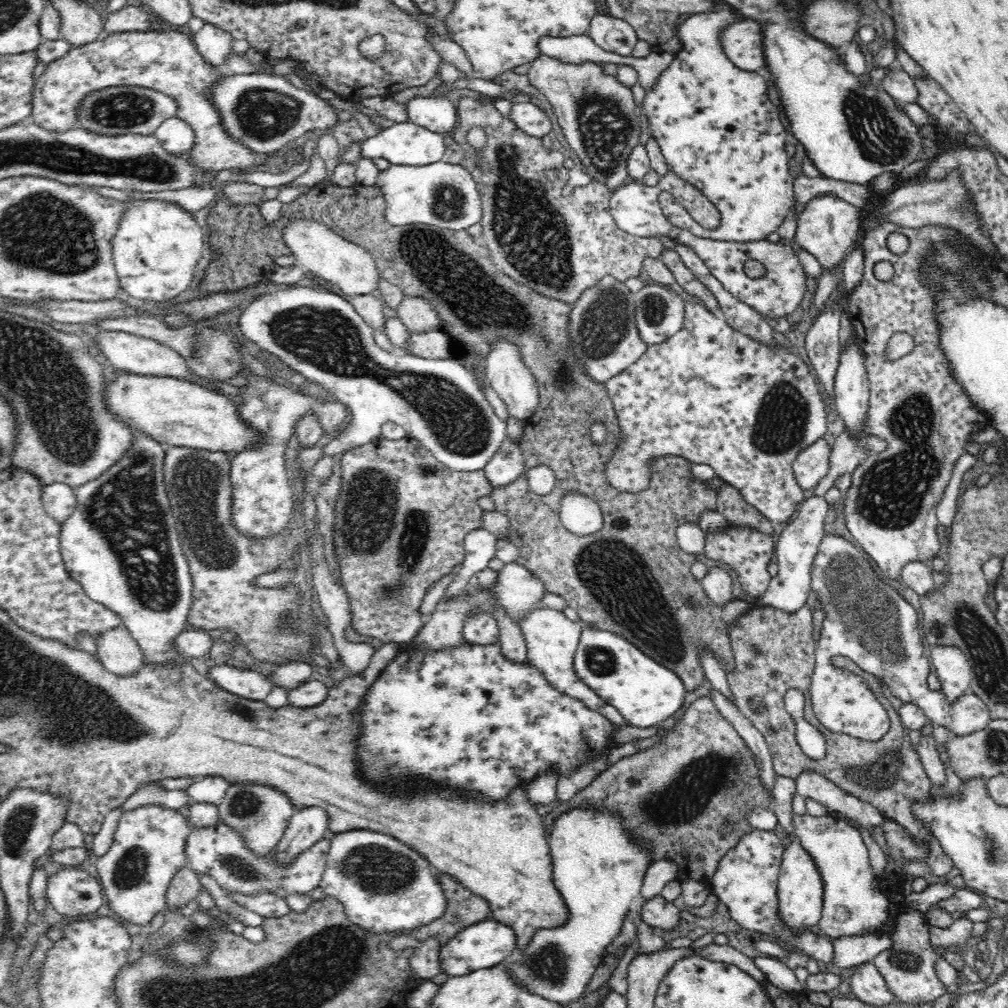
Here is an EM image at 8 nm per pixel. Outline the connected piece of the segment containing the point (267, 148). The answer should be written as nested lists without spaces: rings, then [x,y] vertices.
[[[251,73],[224,76],[218,86],[214,86],[211,98],[228,134],[260,154],[280,151],[310,130],[319,133],[331,130],[340,121],[340,111],[328,100],[313,91],[293,86],[280,75]]]

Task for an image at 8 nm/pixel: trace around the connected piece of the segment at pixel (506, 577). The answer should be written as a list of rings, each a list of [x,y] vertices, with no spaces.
[[[515,561],[498,571],[495,598],[509,617],[524,617],[533,609],[546,608],[542,603],[546,592],[540,580]]]

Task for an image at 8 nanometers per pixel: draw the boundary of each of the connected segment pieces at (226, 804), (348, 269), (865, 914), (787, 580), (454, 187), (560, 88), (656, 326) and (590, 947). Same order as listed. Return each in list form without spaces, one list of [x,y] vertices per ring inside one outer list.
[[[248,783],[231,784],[217,807],[220,823],[240,833],[244,845],[254,853],[254,857],[265,857],[272,852],[296,811],[292,801],[284,793],[268,785]]]
[[[316,218],[289,220],[282,226],[282,239],[288,245],[298,266],[318,278],[332,282],[332,286],[338,286],[346,297],[376,293],[381,276],[370,253],[364,247],[347,241]]]
[[[792,809],[791,823],[802,848],[817,866],[824,881],[824,898],[821,919],[818,921],[820,934],[832,939],[852,934],[875,934],[886,922],[892,910],[886,895],[876,891],[873,884],[873,868],[869,850],[861,832],[847,824],[839,815],[796,814]]]
[[[812,495],[805,498],[793,517],[780,534],[776,544],[776,562],[778,571],[771,578],[766,593],[759,602],[770,608],[776,608],[786,614],[794,614],[806,605],[811,592],[811,569],[818,553],[820,540],[824,536],[824,520],[826,520],[826,500],[824,496]]]
[[[436,161],[424,166],[390,164],[385,170],[378,172],[375,185],[382,191],[386,202],[384,217],[394,226],[423,224],[458,232],[480,222],[480,218],[482,218],[482,202],[478,185],[468,169],[458,163]]]
[[[540,55],[530,63],[527,73],[530,83],[550,101],[554,108],[560,127],[566,136],[566,141],[572,147],[584,165],[585,173],[596,183],[600,183],[611,191],[624,184],[628,176],[626,160],[635,146],[638,146],[644,113],[636,106],[630,87],[623,86],[614,75],[607,76],[599,64],[563,64],[556,57]]]
[[[644,285],[634,294],[635,321],[646,345],[658,345],[684,324],[685,301],[663,285]]]
[[[585,802],[562,812],[547,832],[547,839],[552,857],[553,881],[564,899],[565,906],[568,907],[569,919],[566,924],[552,930],[540,929],[534,933],[527,949],[516,956],[525,961],[510,962],[507,964],[507,970],[526,990],[546,1000],[568,1004],[584,996],[594,970],[602,963],[602,952],[618,936],[622,920],[639,895],[646,871],[655,858],[653,846],[649,842],[637,840],[624,827],[624,819],[617,812],[609,810],[607,806],[591,806]]]

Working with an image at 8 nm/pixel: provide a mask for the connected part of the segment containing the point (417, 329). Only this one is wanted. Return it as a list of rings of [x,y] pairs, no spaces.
[[[405,297],[394,310],[410,333],[423,333],[439,328],[438,313],[428,301],[420,297]]]

